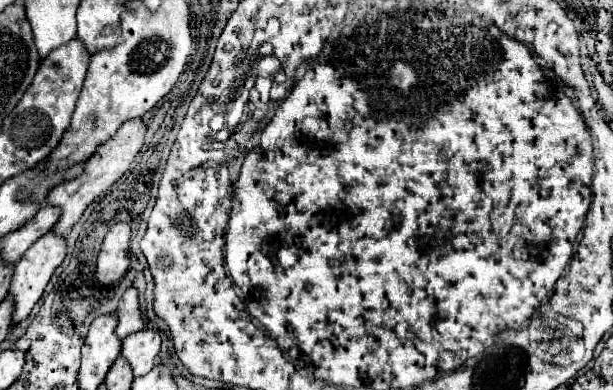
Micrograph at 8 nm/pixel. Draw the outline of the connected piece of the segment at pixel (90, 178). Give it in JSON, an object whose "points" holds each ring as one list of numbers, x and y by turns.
{"points":[[133,118,129,120,127,124,123,124,113,138,109,138,105,144,101,144,97,148,97,152,87,160,87,166,85,166,85,174,71,180,71,182,65,182,57,188,51,190,49,198,47,198,47,204,51,206,61,206,63,214,59,218,59,222,53,226,53,234,61,234,61,236,67,236,71,232,71,226,79,222,81,214,85,212,85,208,97,200,103,192,107,192,131,166,131,162,135,160,135,156,139,154,143,142,145,142,145,132,147,132,147,124,143,118]]}

